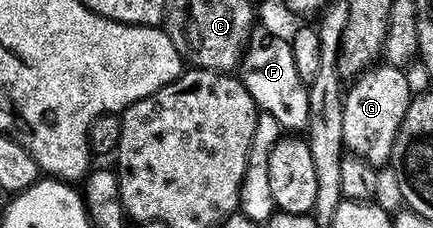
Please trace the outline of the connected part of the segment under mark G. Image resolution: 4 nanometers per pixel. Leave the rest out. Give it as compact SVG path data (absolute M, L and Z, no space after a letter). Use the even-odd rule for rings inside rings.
M375 64L353 79L351 86L354 87L351 90L349 87L344 94L345 149L375 168L385 167L390 162L400 124L404 124L404 116L408 116L412 101L406 70L387 64Z

